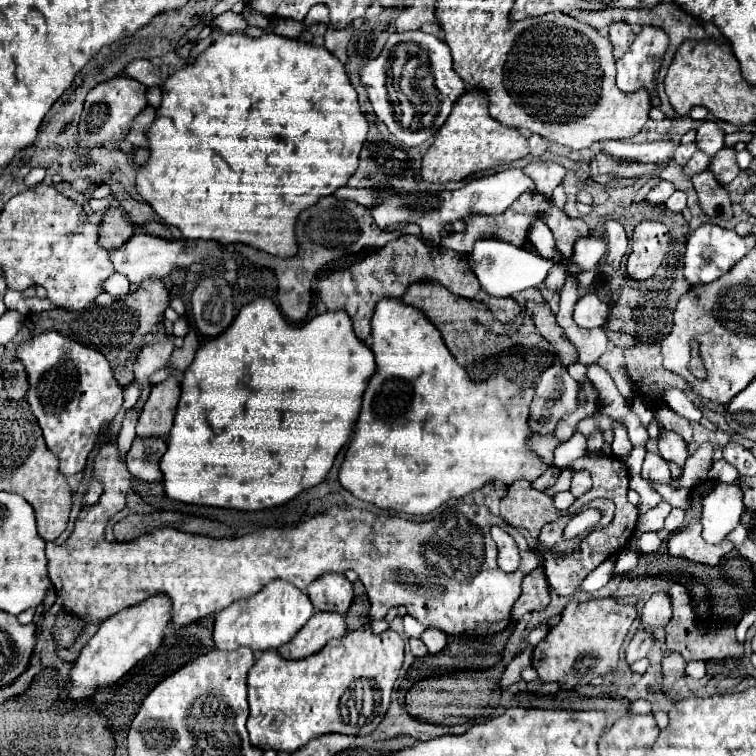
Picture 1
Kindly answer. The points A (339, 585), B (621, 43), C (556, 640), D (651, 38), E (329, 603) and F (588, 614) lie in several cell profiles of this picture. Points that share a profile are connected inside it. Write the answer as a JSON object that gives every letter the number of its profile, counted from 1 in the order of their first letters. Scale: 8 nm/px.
{"A":1,"B":2,"C":3,"D":4,"E":1,"F":3}

